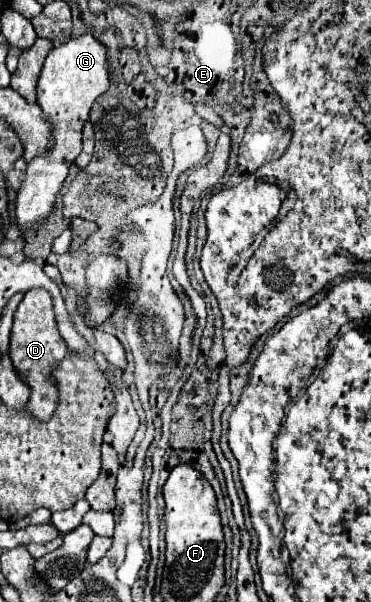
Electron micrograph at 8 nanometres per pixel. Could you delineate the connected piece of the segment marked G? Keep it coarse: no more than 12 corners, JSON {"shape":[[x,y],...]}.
{"shape":[[94,35],[56,45],[38,105],[56,145],[28,161],[16,197],[22,233],[54,205],[82,151],[82,127],[110,87]]}

